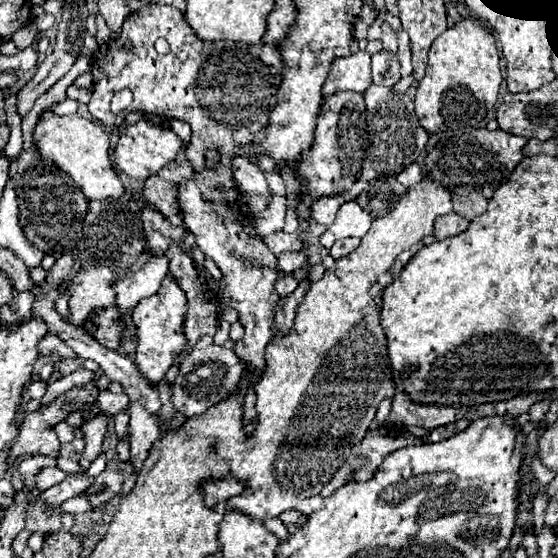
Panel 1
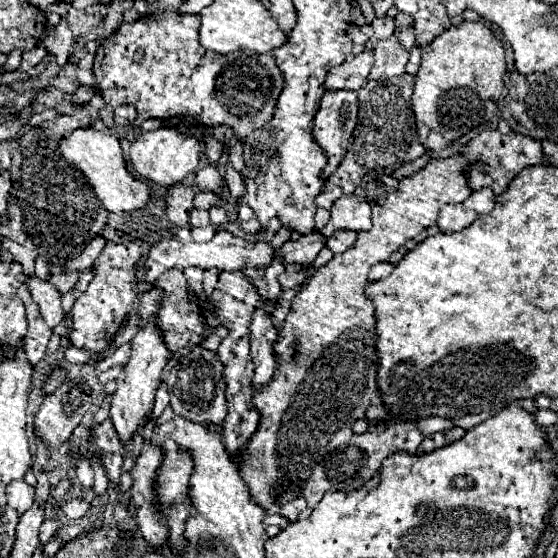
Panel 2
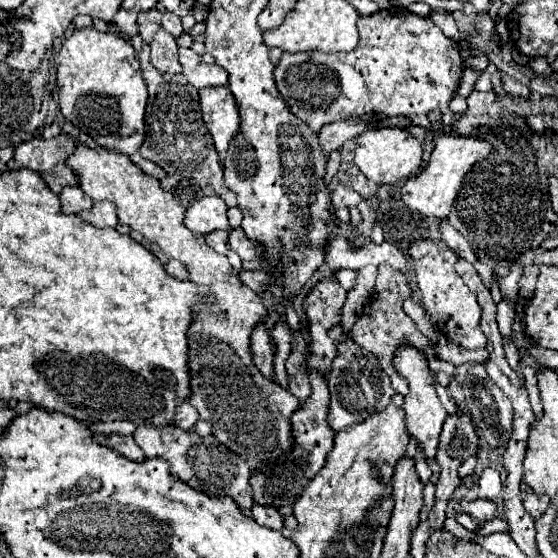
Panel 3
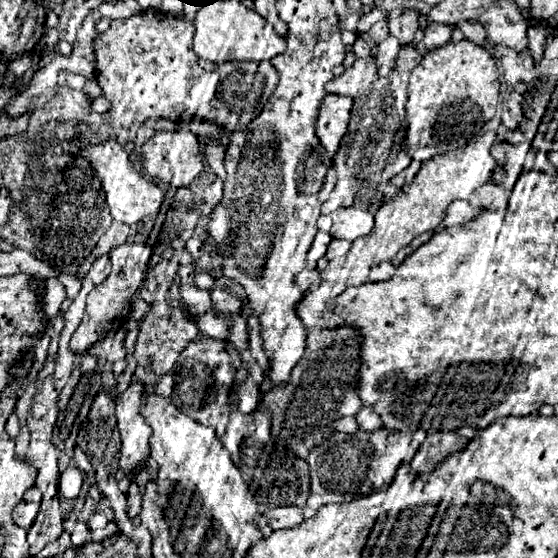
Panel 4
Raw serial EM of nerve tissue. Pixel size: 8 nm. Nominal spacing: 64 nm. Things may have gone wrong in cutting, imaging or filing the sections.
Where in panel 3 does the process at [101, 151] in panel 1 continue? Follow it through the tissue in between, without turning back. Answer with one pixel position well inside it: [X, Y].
[432, 194]

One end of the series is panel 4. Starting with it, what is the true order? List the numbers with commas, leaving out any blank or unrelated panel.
4, 3, 2, 1

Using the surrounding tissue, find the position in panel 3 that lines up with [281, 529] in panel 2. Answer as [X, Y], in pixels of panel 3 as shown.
[276, 529]

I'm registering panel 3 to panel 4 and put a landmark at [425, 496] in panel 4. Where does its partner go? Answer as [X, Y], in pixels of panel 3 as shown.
[132, 495]

